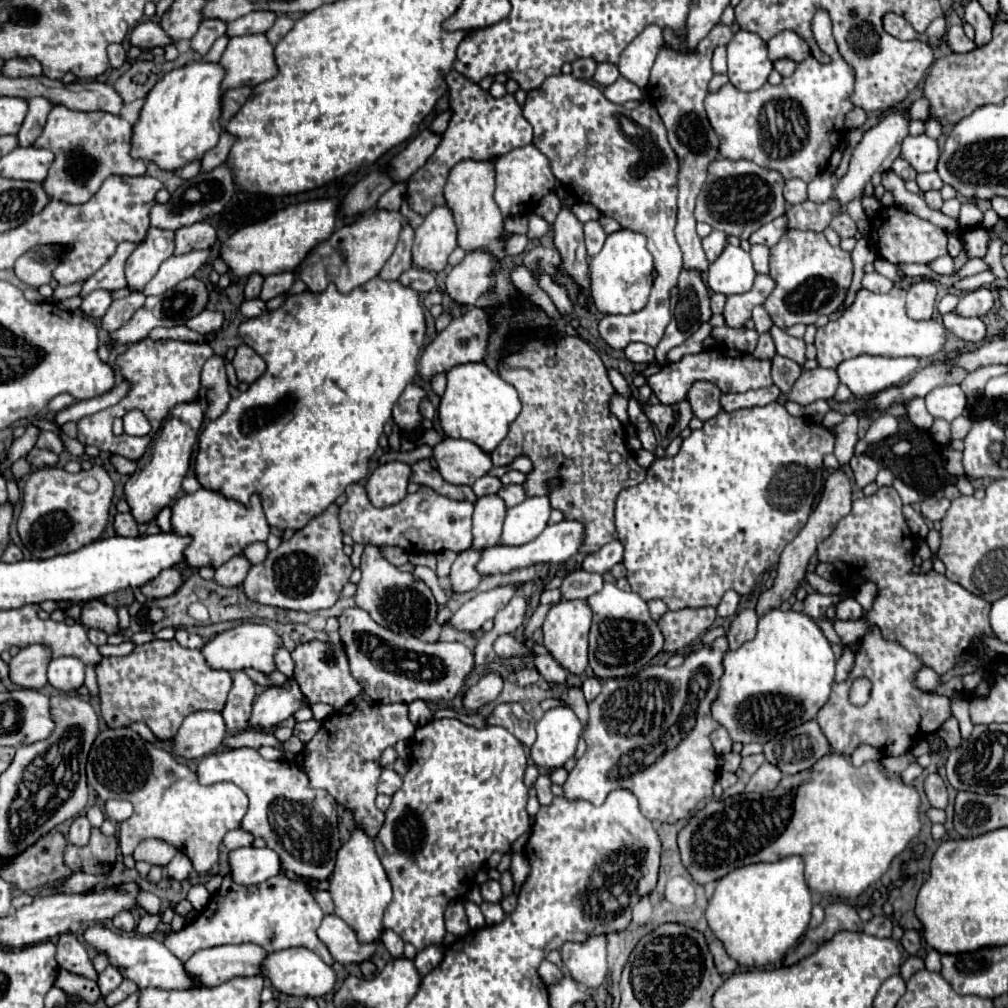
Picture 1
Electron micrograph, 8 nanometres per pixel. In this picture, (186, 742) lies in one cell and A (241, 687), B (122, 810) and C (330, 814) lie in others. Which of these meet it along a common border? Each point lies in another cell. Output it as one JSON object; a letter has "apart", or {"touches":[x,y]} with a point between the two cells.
{"A":{"touches":[224,723]},"B":"apart","C":{"touches":[207,754]}}

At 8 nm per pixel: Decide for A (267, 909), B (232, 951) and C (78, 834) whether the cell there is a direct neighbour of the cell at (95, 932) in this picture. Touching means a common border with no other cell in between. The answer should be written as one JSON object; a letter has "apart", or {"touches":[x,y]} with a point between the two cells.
{"A":{"touches":[172,952]},"B":{"touches":[192,974]},"C":"apart"}

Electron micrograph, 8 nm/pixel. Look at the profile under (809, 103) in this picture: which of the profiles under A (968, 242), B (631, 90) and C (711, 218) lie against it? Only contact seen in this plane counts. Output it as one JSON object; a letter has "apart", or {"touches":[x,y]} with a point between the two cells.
{"A":"apart","B":"apart","C":{"touches":[755,164]}}

